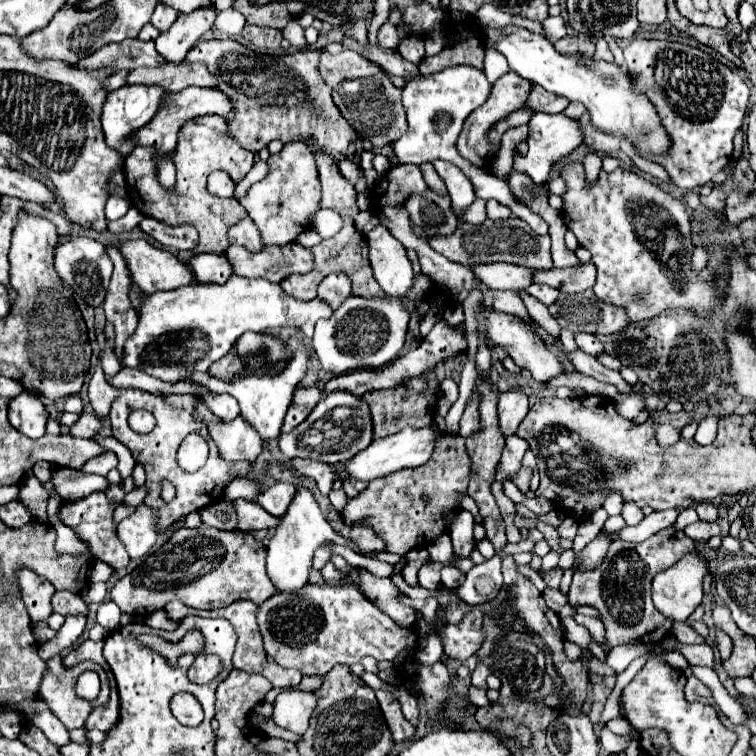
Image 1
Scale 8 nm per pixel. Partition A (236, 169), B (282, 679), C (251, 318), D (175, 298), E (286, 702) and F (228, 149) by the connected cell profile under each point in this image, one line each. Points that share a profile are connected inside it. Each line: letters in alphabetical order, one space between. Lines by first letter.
A F
B
C D
E

